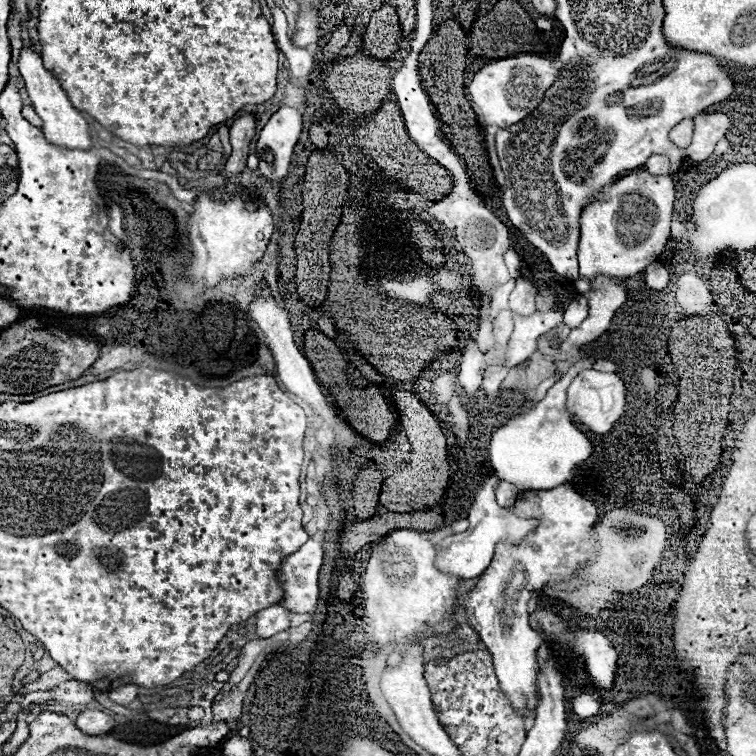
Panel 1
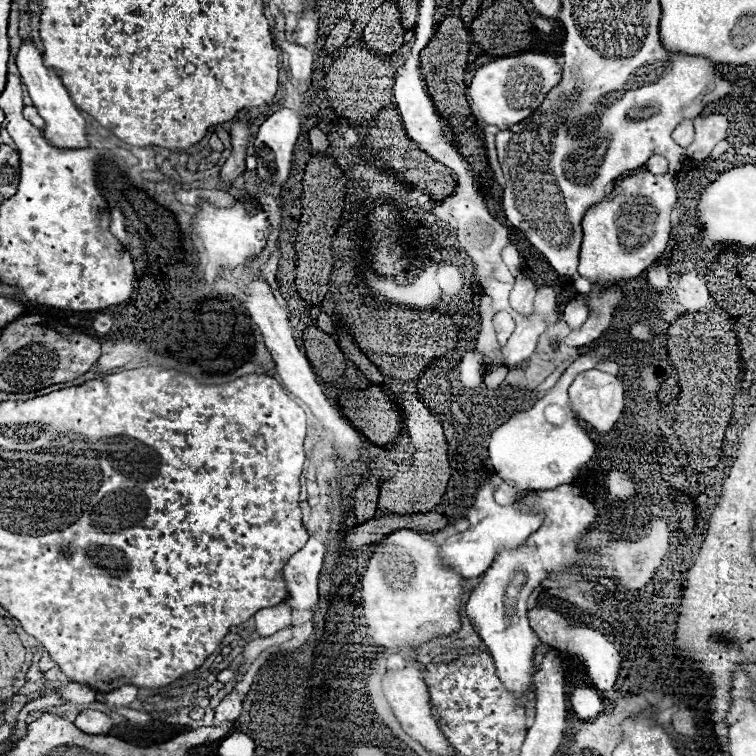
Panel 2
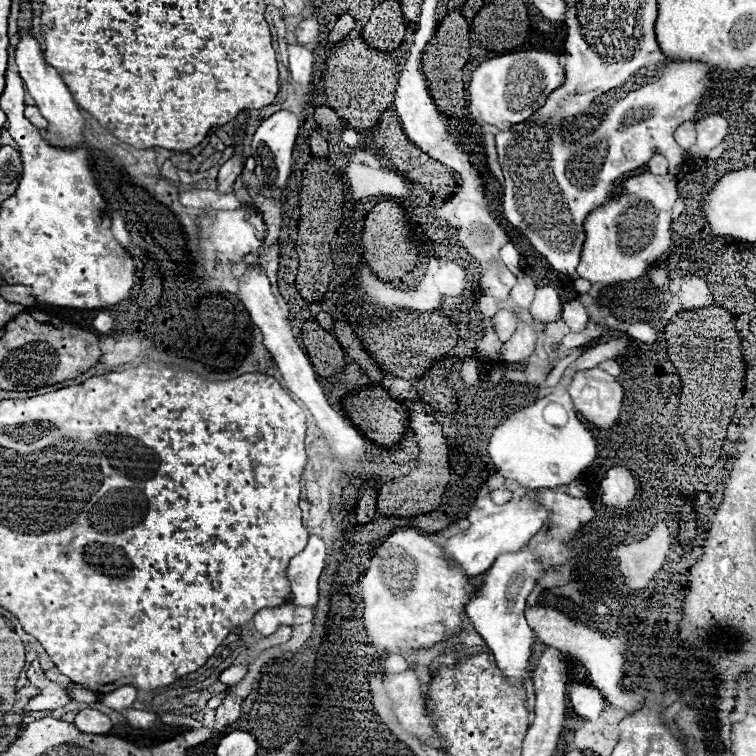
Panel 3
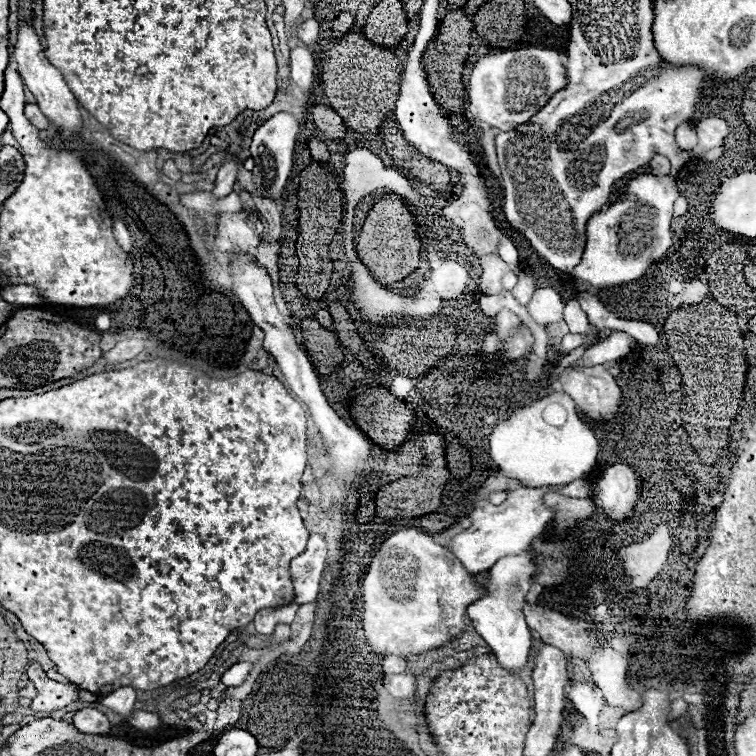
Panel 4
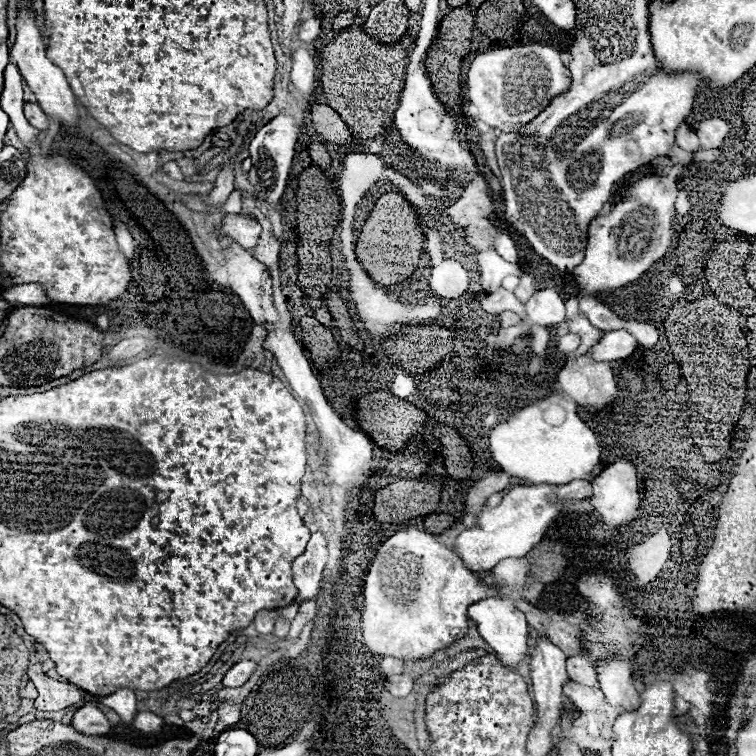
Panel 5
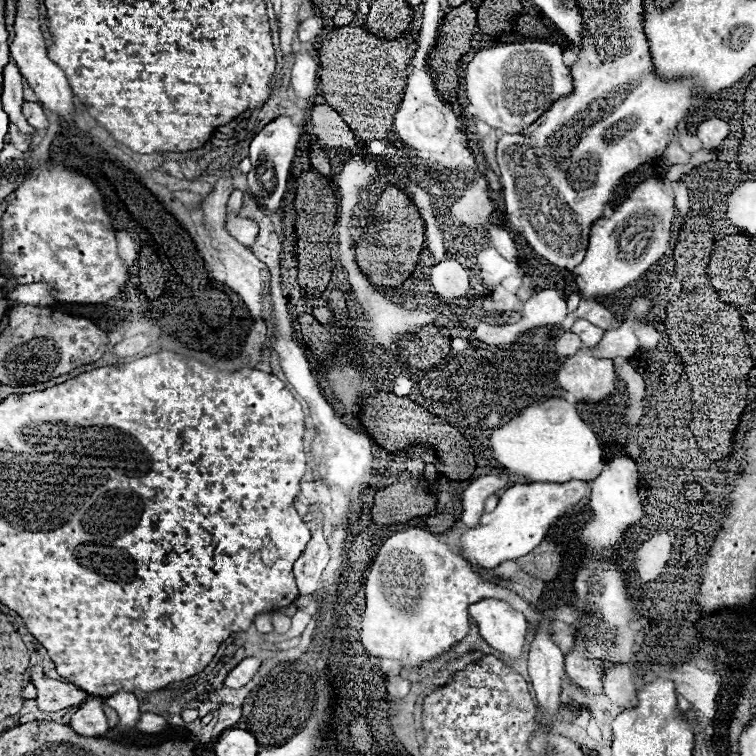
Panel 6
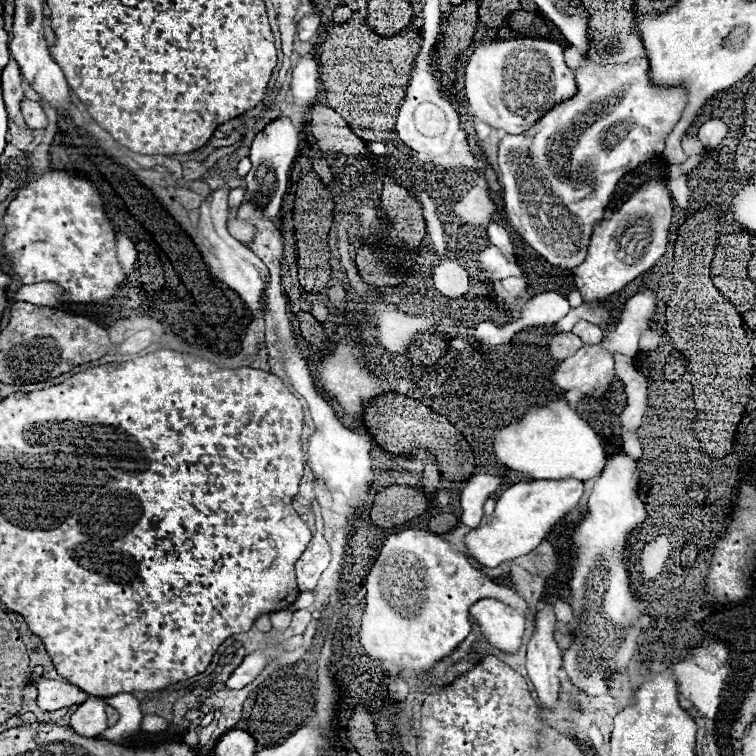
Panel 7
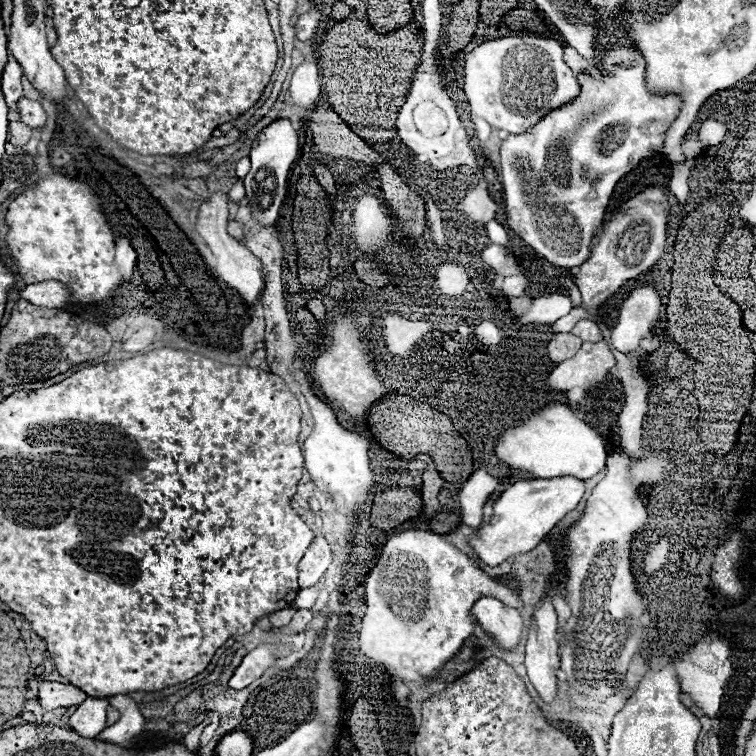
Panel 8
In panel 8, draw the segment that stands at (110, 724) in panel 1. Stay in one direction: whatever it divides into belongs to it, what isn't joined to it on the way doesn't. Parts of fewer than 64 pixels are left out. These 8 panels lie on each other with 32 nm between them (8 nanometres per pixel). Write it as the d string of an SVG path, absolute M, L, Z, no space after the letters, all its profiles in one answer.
M88 698L70 716L70 728L86 738L94 738L104 730L104 712L108 708L108 698Z

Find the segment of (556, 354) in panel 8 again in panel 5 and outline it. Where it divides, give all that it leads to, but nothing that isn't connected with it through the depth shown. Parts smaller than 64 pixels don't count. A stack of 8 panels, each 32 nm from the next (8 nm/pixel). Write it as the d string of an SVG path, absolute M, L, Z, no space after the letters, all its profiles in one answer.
M564 334L564 336L558 340L558 352L564 354L564 356L574 354L578 346L580 346L580 336L576 336L576 334Z

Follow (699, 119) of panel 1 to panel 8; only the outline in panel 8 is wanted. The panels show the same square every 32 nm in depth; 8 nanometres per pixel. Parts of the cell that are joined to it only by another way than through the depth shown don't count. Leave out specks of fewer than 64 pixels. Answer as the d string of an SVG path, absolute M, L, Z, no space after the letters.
M704 120L700 124L700 130L698 130L698 140L704 142L708 148L714 148L716 144L720 144L724 140L724 134L726 134L726 126L718 120Z

